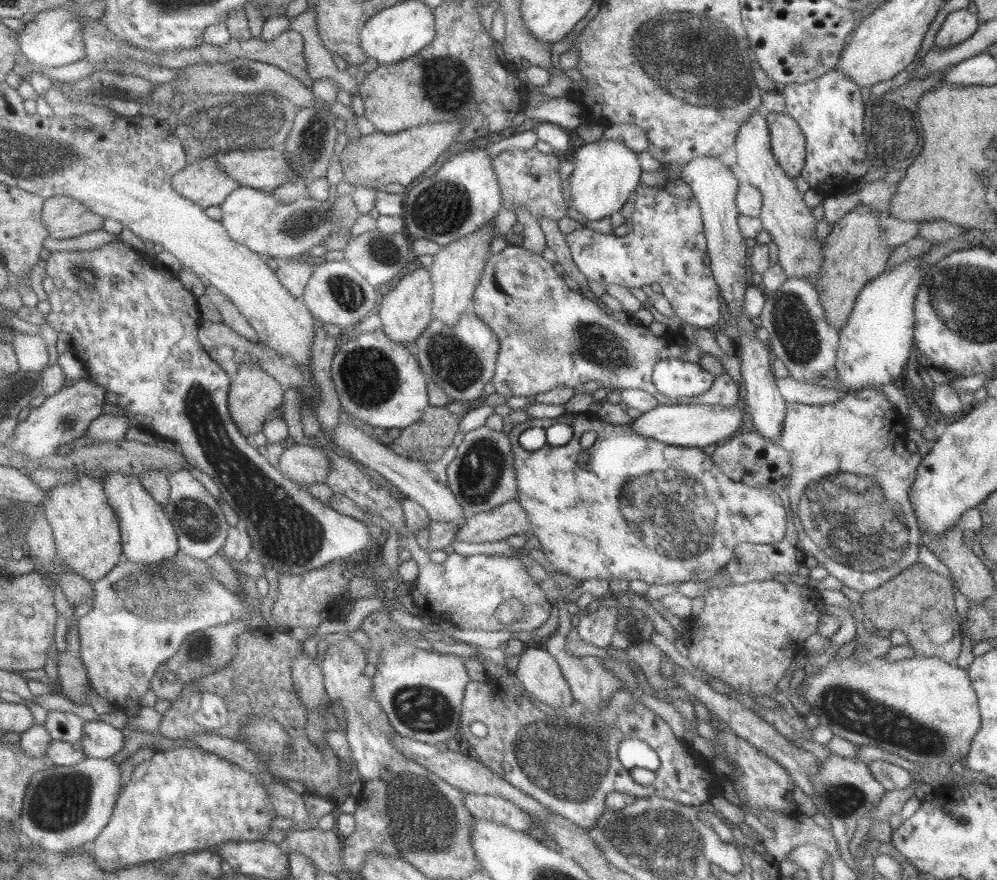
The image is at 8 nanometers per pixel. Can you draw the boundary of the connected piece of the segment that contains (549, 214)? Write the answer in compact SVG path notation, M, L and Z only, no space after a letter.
M534 147L529 150L507 150L491 159L491 166L495 171L502 196L502 208L512 210L521 207L533 216L559 220L565 216L567 204L562 197L562 179L557 173L562 166L557 154L542 154Z

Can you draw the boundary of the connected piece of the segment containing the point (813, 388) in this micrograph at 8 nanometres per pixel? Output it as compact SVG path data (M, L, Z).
M789 376L776 378L776 385L785 402L822 405L834 403L841 396L837 389L797 382Z

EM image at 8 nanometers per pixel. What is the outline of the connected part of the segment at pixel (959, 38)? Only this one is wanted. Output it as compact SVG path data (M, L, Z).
M972 8L958 9L947 14L936 33L932 48L945 49L949 46L956 46L971 37L971 34L977 31L979 24L981 23L977 20Z

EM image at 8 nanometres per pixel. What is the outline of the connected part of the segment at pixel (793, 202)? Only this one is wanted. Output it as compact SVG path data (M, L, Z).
M762 109L756 110L739 127L734 147L739 168L745 172L747 182L762 196L758 217L762 230L767 230L770 241L777 247L777 262L786 278L815 278L816 287L818 272L824 259L822 244L816 239L816 220L811 215L811 208L805 205L803 194L797 191L793 178L789 178L773 158L768 124Z

